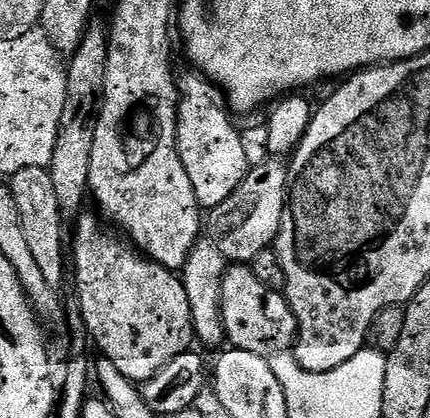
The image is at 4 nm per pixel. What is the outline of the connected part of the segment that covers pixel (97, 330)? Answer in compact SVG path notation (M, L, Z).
M83 212L78 215L79 223L75 226L75 243L70 243L69 254L75 257L75 286L73 292L81 300L81 316L85 316L85 328L89 335L90 341L100 346L102 357L107 358L113 365L117 367L117 372L121 372L121 376L125 376L131 382L142 384L148 382L153 376L157 376L157 372L161 372L161 368L165 368L165 364L169 364L169 360L173 360L177 356L188 353L192 349L195 342L195 329L193 328L193 316L189 312L189 296L185 296L185 288L183 287L183 279L174 270L166 270L161 264L152 262L150 258L139 253L138 250L132 248L126 241L114 238L111 234L106 234L99 227L100 219L94 213L87 214Z

